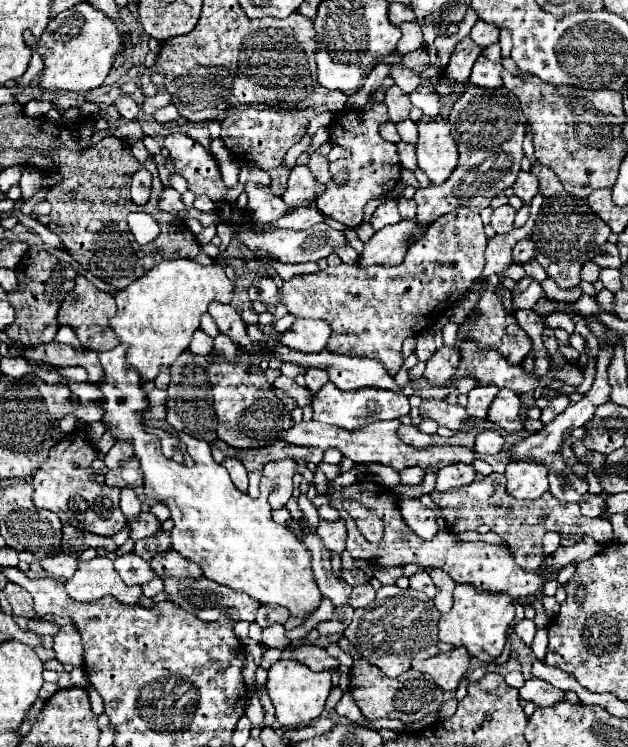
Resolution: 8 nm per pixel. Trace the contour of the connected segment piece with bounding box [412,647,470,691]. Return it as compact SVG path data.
M464 647L454 649L452 653L440 653L426 661L414 661L412 669L428 675L442 691L456 691L460 679L468 673L470 655Z

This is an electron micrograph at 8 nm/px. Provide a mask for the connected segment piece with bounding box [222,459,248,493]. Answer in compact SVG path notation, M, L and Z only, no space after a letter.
M226 459L222 465L224 465L226 471L230 473L232 483L234 483L242 493L246 493L246 489L248 489L248 471L246 471L246 467L240 463L240 459Z

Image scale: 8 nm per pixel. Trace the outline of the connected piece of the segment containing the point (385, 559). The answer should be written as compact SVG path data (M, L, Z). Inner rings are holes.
M362 479L354 485L348 485L348 487L340 487L340 489L330 487L326 495L330 495L330 499L332 499L330 505L334 509L340 509L340 517L346 521L346 527L348 527L346 549L350 551L350 555L354 559L366 559L366 561L372 561L376 565L388 565L388 567L404 567L408 563L414 563L424 571L442 569L454 579L454 583L466 583L466 585L472 585L476 591L486 591L486 593L506 593L512 599L534 595L538 589L544 587L542 575L536 575L534 571L530 571L530 573L522 571L516 565L514 555L508 547L490 545L490 543L484 543L484 541L472 541L472 543L470 541L458 541L458 537L452 531L446 531L446 529L438 531L434 535L434 539L430 539L430 541L418 539L414 535L414 531L410 531L410 527L406 527L392 494L376 481ZM342 497L356 499L358 503L366 505L368 509L378 511L378 516L382 517L384 523L383 528L386 529L380 543L368 543L362 537L354 519L342 509Z

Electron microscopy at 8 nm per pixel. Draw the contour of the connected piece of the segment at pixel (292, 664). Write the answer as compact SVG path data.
M294 659L276 661L268 669L268 681L266 681L268 697L276 709L276 721L286 729L294 729L298 725L306 725L314 721L316 717L320 717L320 713L324 711L328 693L330 693L330 685L332 685L330 679L332 675L328 671L314 673L300 661L294 661Z

